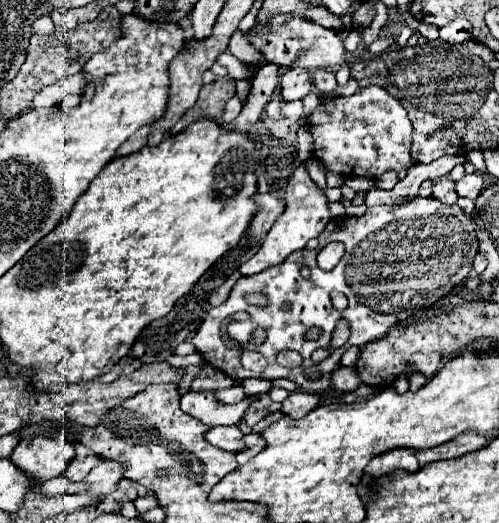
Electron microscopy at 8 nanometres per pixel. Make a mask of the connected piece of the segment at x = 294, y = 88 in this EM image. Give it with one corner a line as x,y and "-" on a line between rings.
279,69
279,85
285,101
303,99
309,91
313,91
309,69

